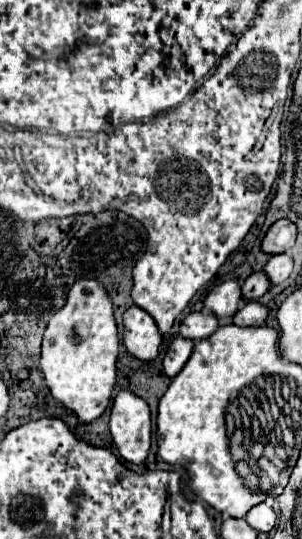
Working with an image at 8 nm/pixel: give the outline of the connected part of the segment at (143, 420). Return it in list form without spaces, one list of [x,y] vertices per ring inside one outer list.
[[[121,390],[111,408],[109,432],[119,454],[133,464],[141,464],[151,448],[151,412],[147,402],[131,390]]]

